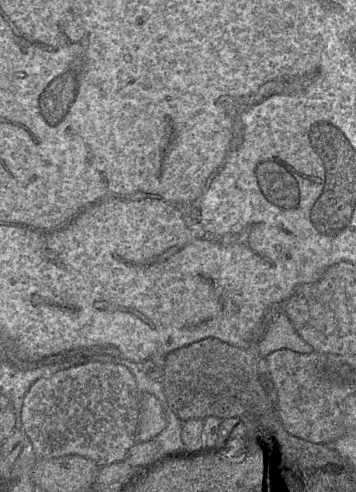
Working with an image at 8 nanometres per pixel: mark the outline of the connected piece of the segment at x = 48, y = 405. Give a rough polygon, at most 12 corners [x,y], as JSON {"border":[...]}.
{"border":[[88,362],[35,381],[19,426],[36,461],[100,468],[135,444],[127,367]]}

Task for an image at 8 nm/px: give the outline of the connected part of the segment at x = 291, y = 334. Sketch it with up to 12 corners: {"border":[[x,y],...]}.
{"border":[[285,312],[276,316],[257,342],[262,358],[287,348],[314,350],[295,330]]}

